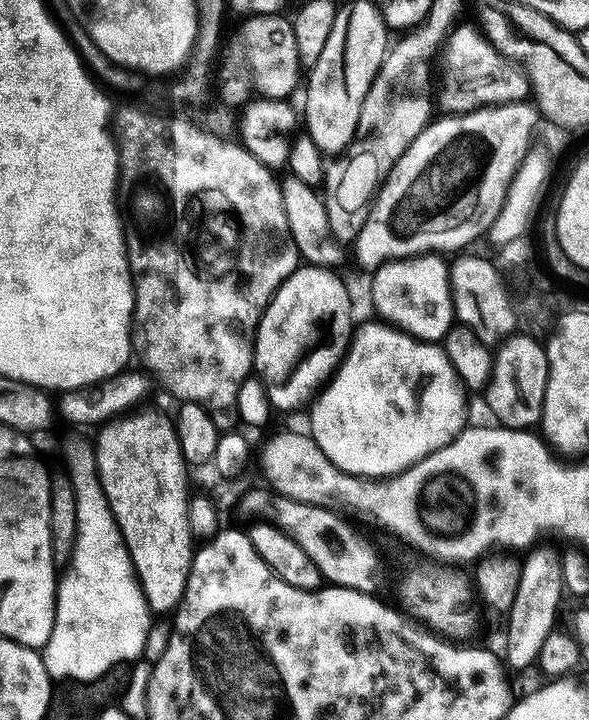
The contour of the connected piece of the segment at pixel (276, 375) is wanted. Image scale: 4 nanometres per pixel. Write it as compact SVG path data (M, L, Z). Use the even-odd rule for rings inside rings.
M297 268L274 293L256 327L254 372L264 383L273 409L288 412L307 405L328 383L348 351L354 335L352 300L336 274L330 268Z

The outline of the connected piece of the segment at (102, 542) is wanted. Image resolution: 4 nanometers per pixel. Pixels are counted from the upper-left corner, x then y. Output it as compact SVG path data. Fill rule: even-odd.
M93 462L88 472L67 468L66 477L72 484L77 504L76 537L66 568L68 573L58 580L56 617L42 655L53 681L87 682L119 669L127 660L139 661L154 616L136 577L122 530L110 510L98 474L98 462Z

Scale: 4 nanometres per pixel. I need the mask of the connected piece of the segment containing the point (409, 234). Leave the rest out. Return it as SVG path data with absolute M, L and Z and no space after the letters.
M517 102L478 108L474 112L444 114L440 116L444 124L433 119L436 128L432 128L432 132L423 129L424 136L419 133L420 140L414 138L416 148L412 148L408 156L402 154L404 160L398 158L400 168L384 177L368 209L366 222L354 241L357 262L367 270L375 270L390 260L455 253L467 249L464 247L474 243L479 236L481 239L498 218L510 182L533 147L532 131L536 128L536 116L538 120L537 109L531 103Z

